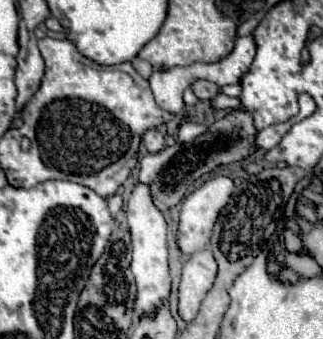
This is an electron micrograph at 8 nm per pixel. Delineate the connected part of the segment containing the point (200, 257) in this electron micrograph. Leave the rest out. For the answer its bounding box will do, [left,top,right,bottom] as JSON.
[178,251,216,321]

